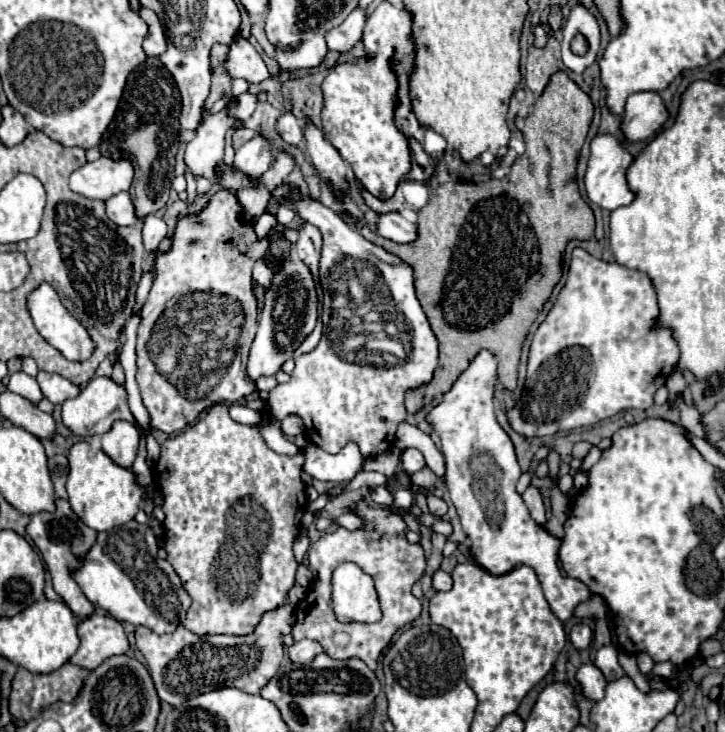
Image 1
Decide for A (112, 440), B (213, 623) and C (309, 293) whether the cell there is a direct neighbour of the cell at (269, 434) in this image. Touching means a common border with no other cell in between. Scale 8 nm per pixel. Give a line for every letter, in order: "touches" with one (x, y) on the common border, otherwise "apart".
A: apart
B: touches (272, 448)
C: apart

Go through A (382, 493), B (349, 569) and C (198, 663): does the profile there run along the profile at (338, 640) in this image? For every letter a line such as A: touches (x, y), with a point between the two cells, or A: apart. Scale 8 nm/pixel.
A: touches (383, 506)
B: touches (373, 586)
C: touches (295, 621)

